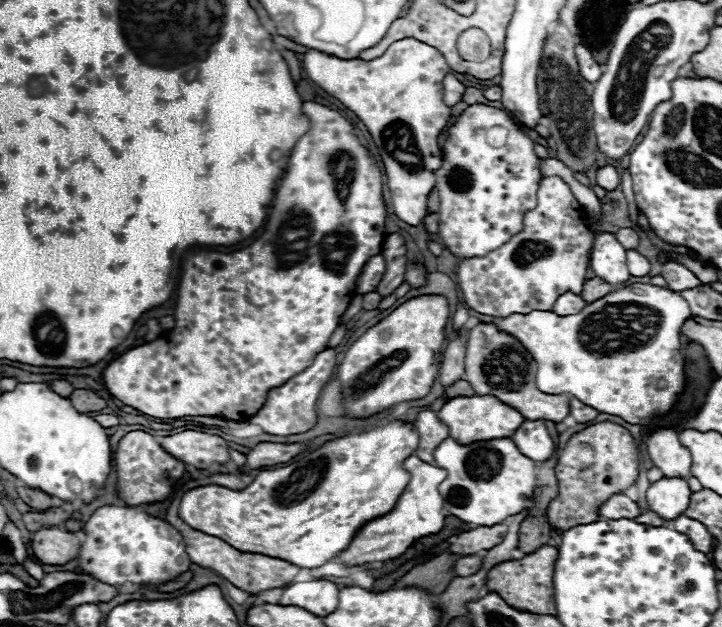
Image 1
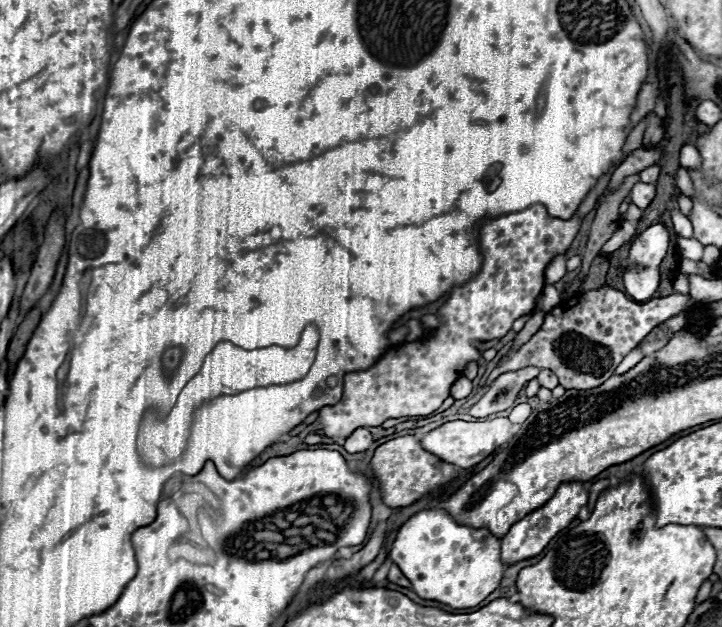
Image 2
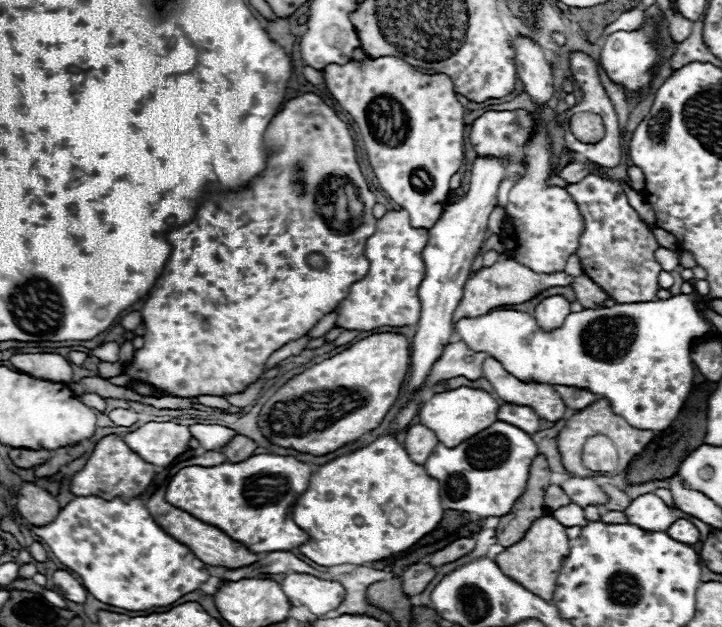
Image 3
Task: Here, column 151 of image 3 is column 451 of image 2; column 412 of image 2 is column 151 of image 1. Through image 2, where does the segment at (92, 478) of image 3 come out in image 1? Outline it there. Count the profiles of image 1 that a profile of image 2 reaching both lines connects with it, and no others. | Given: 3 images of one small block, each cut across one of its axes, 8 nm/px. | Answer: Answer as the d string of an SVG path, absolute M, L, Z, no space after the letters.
M134 430L128 432L116 446L114 450L114 462L116 462L116 474L118 474L118 484L116 492L118 498L128 504L128 506L138 506L138 504L150 504L168 498L172 486L178 482L178 478L184 474L186 464L170 456L156 440L154 436Z

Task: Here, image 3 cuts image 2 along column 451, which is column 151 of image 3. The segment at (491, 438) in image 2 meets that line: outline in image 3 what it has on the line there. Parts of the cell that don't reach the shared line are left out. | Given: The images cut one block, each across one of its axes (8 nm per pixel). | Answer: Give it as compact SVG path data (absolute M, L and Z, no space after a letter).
M148 422L124 436L124 442L146 462L156 466L172 464L188 450L192 434L188 426L174 422Z

